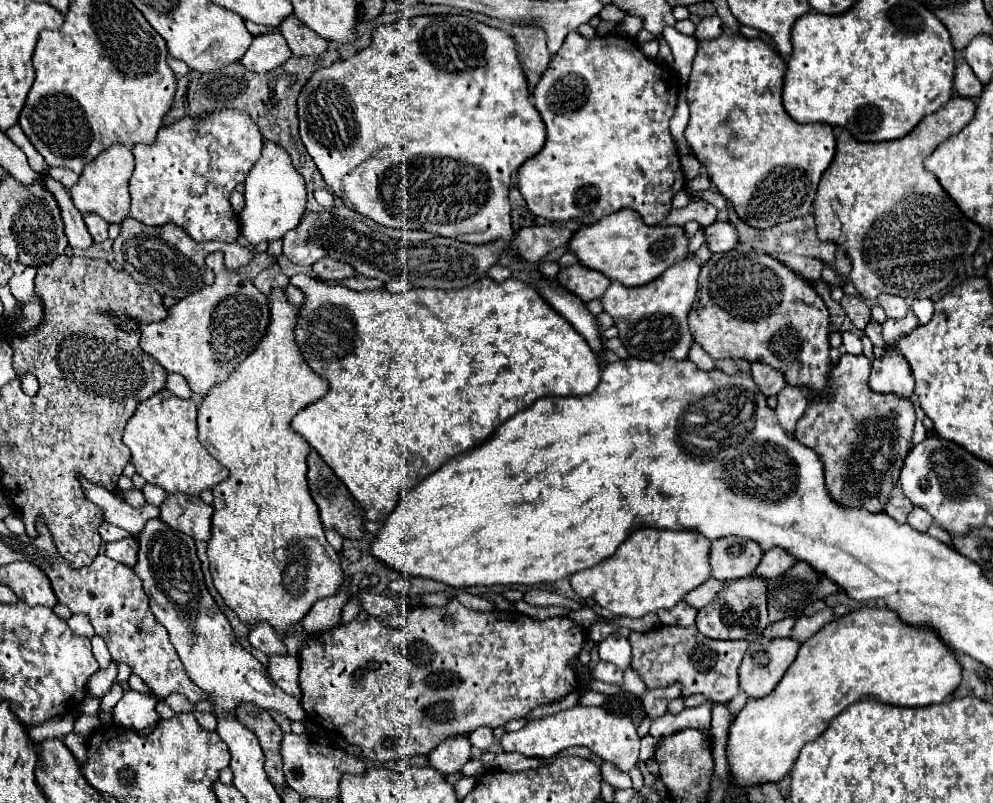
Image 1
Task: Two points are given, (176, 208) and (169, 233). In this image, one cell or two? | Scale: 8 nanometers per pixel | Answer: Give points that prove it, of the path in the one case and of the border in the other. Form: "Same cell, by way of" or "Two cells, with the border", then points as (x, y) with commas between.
Two cells, with the border (129, 215), (142, 222), (142, 224), (153, 227), (171, 223), (177, 224), (188, 232), (189, 237), (192, 237), (196, 242), (237, 242)

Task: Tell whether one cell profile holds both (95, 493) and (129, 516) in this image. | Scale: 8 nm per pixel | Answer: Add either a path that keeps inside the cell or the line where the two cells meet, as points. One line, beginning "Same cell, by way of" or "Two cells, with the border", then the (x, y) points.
Same cell, by way of (115, 505)

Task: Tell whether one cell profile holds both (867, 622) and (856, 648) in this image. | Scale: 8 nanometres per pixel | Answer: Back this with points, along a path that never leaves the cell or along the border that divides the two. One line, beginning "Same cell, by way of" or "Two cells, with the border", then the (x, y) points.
Same cell, by way of (859, 647)

